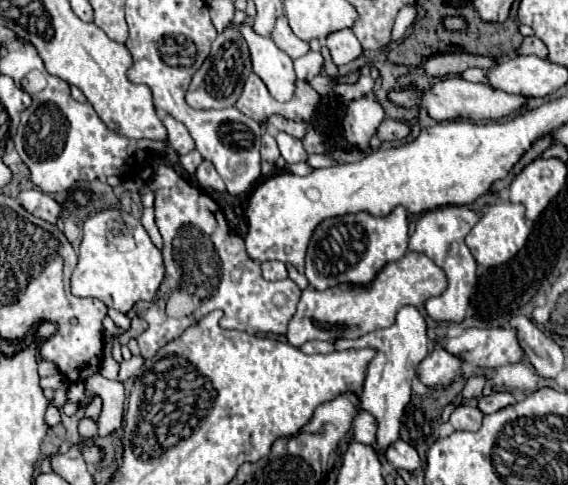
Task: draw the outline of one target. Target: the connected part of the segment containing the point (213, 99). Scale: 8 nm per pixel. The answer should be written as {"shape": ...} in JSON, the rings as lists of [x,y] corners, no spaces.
{"shape":[[[231,21],[223,33],[217,35],[217,39],[213,41],[211,53],[205,59],[205,63],[201,65],[201,69],[193,75],[193,81],[189,85],[189,91],[185,95],[185,101],[193,107],[193,109],[223,109],[223,107],[231,107],[235,105],[235,101],[239,99],[245,79],[251,73],[251,57],[249,57],[249,49],[247,43],[239,31],[239,27]]]}

